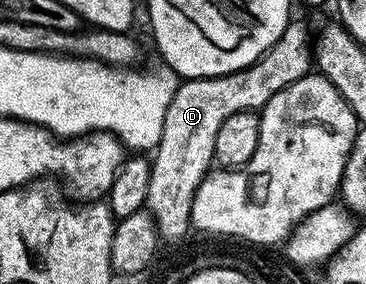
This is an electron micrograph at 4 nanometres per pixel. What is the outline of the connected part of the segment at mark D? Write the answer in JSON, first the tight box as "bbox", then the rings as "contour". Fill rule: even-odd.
{"bbox":[146,21,312,244],"contour":[[[292,21],[278,41],[244,71],[180,82],[173,101],[169,101],[169,113],[165,113],[163,136],[153,152],[147,190],[146,210],[155,218],[164,244],[179,243],[186,237],[187,231],[192,230],[193,197],[215,163],[213,145],[217,142],[217,129],[221,129],[225,117],[238,111],[262,109],[281,89],[308,75],[312,67],[312,28]]]}

